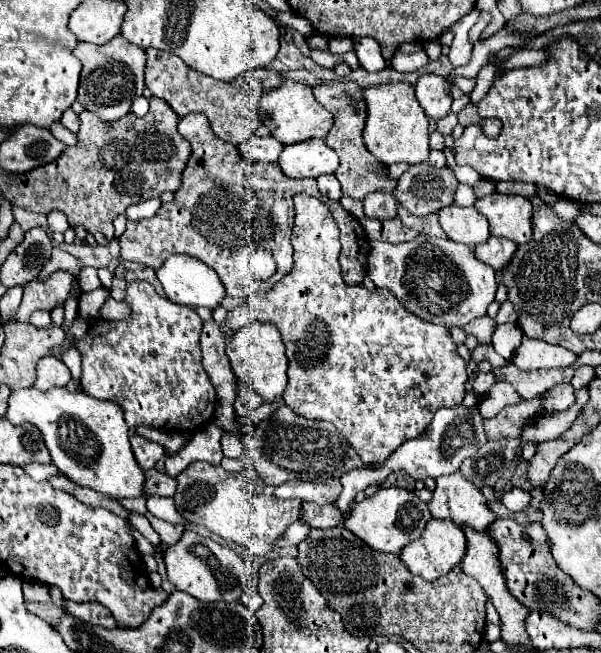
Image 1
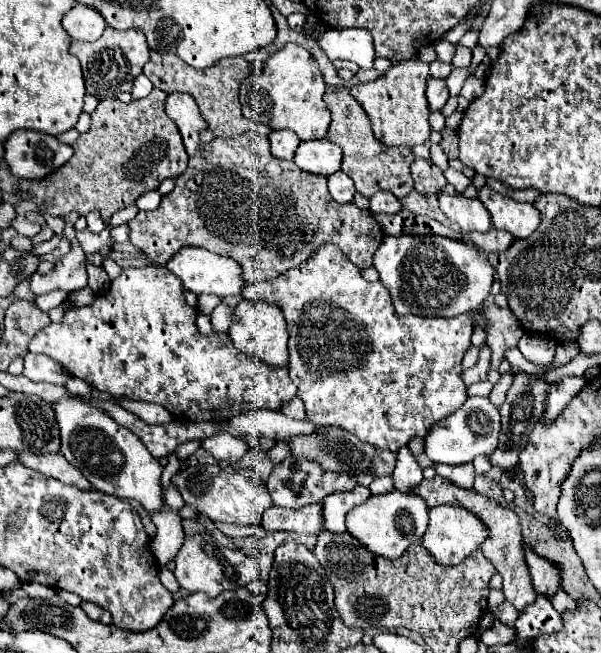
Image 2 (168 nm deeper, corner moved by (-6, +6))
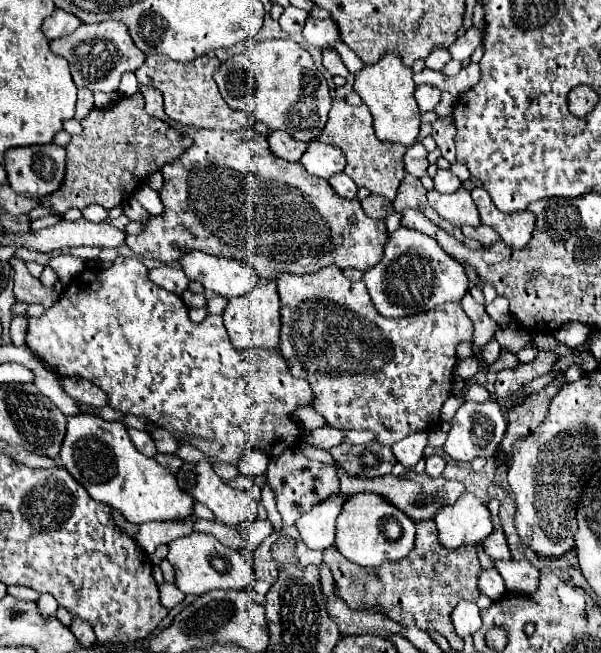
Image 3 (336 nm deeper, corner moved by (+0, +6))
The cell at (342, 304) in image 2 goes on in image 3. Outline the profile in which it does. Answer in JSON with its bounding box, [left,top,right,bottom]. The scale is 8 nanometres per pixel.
[276,268,474,446]

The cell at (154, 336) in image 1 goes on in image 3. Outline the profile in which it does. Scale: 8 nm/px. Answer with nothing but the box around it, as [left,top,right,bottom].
[26,258,314,464]

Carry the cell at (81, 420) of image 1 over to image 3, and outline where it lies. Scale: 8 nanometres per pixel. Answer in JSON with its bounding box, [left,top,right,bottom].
[60,414,194,524]

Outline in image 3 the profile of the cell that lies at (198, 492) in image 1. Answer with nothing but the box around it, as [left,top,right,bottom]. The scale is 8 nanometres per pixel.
[176,460,258,526]

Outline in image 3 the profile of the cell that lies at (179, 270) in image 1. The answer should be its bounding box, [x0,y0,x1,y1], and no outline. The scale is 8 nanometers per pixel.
[180,250,258,298]

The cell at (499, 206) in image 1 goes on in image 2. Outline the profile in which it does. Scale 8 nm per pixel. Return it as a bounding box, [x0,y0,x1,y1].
[478,186,540,238]

